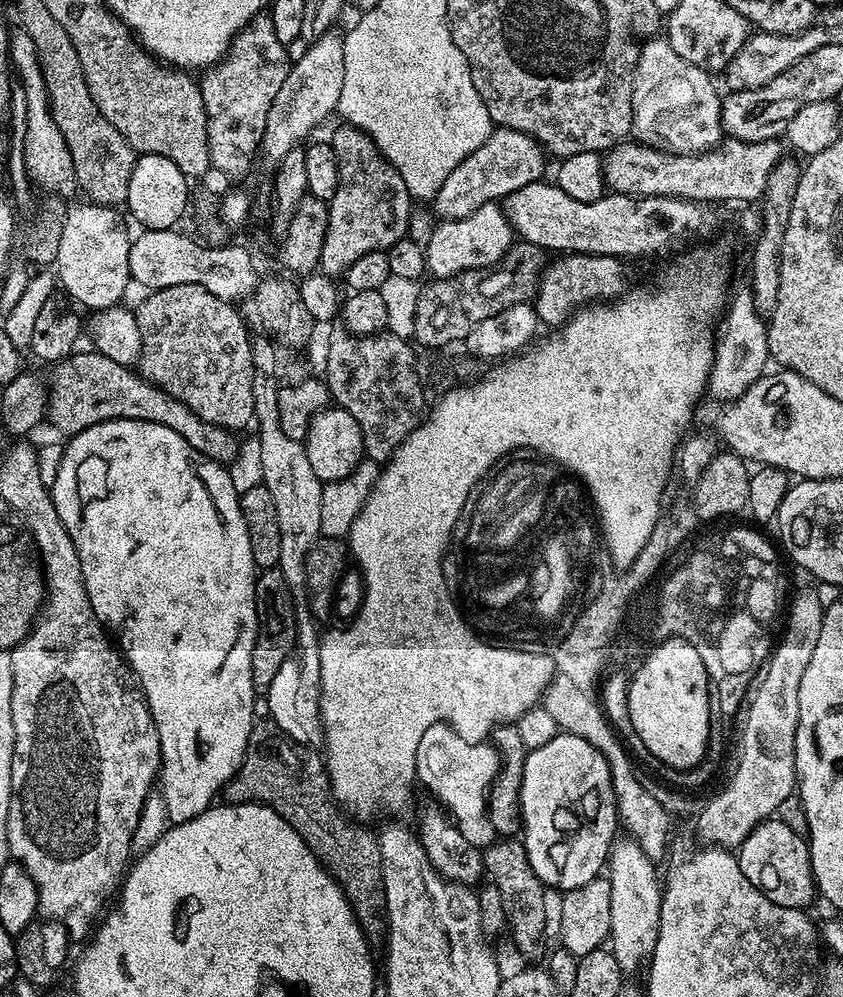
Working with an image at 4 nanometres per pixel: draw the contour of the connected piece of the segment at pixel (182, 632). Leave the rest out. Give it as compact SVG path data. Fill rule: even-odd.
M111 420L76 433L63 447L61 464L50 487L52 501L58 510L58 518L62 518L62 526L66 526L66 534L70 534L74 542L74 550L78 550L78 562L82 566L82 578L86 594L90 598L90 606L94 606L94 614L114 637L115 647L132 669L140 688L144 691L144 697L148 699L148 709L154 718L160 743L158 791L162 802L166 802L169 821L172 824L181 824L190 818L198 818L198 814L213 807L214 801L223 793L232 775L242 766L242 758L246 754L254 723L252 707L256 704L258 693L252 684L250 658L256 637L258 569L250 554L250 534L246 534L240 498L230 482L227 467L216 463L215 460L207 460L205 456L193 450L186 442L186 438L174 434L170 426L145 420Z

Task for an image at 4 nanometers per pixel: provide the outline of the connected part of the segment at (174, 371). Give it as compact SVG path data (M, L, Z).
M197 284L158 288L145 296L135 309L140 335L139 376L214 426L233 430L249 427L254 420L252 342L243 318L232 309L235 307Z

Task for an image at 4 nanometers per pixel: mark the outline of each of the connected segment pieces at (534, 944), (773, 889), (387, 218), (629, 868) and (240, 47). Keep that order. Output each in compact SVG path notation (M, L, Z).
M497 838L484 854L485 873L497 884L502 894L502 906L505 908L507 931L512 931L512 940L516 948L532 962L540 952L540 943L544 940L544 927L548 924L548 904L544 901L546 885L534 874L526 858L523 843L516 838Z
M769 818L754 829L738 849L738 859L742 866L742 874L755 888L762 890L770 902L778 902L778 906L791 908L809 907L812 896L817 895L816 880L812 877L812 855L805 837L794 834L786 822Z
M340 126L330 137L334 154L338 158L338 190L334 198L327 201L328 225L326 238L322 242L319 271L333 278L343 277L348 268L362 258L362 254L392 250L396 243L408 234L408 223L414 209L414 197L406 190L402 174L378 150L378 146L361 128Z
M620 838L612 845L606 861L610 882L610 951L621 973L636 972L651 957L660 929L662 880L656 877L657 865L631 838Z
M261 14L233 38L228 53L201 75L204 77L199 77L202 105L205 106L206 114L209 158L215 171L225 172L228 176L240 176L247 170L248 160L244 156L257 155L266 130L266 114L270 114L270 106L274 106L274 94L278 94L282 82L286 82L289 67L288 49L282 42L278 42L271 15Z

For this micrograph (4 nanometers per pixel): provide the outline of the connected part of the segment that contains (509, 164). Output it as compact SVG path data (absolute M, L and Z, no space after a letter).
M497 127L442 182L442 190L430 201L430 208L440 220L461 220L474 210L482 210L482 206L494 204L503 201L510 194L522 190L522 186L530 186L537 182L543 181L544 176L544 159L546 153L541 148L540 143L518 130Z

